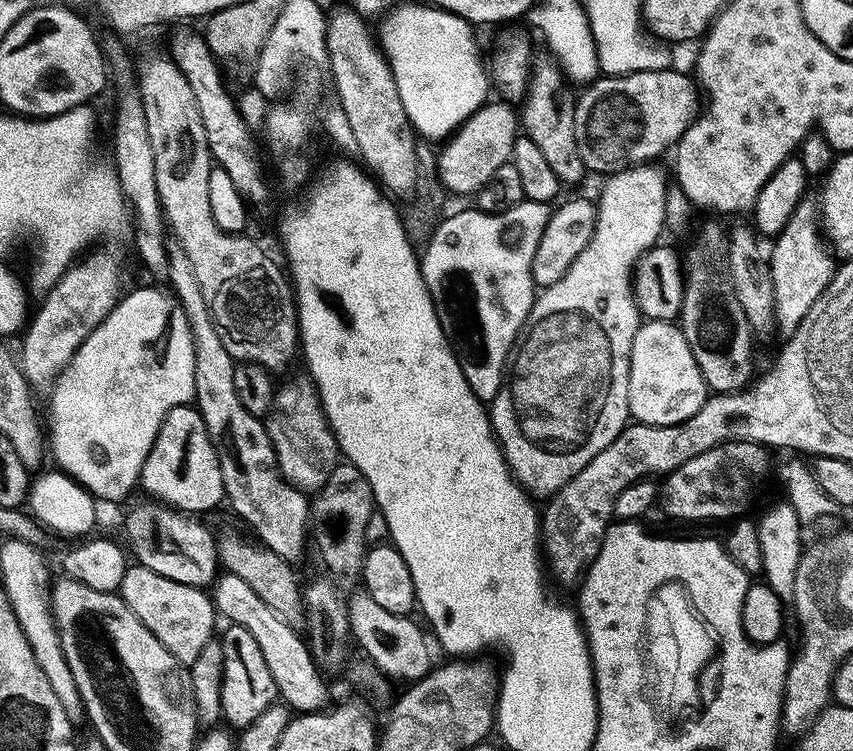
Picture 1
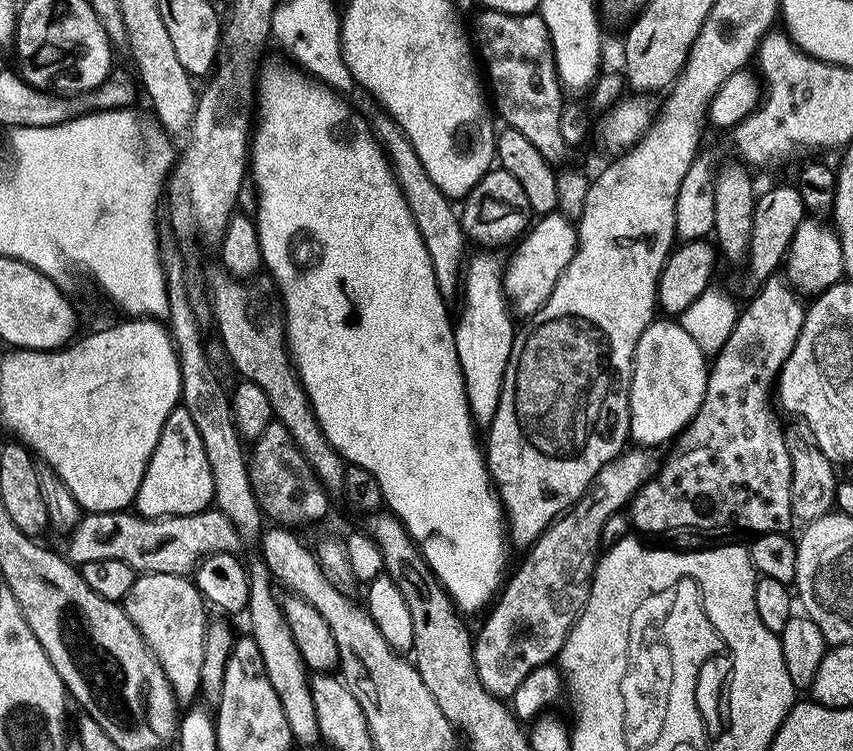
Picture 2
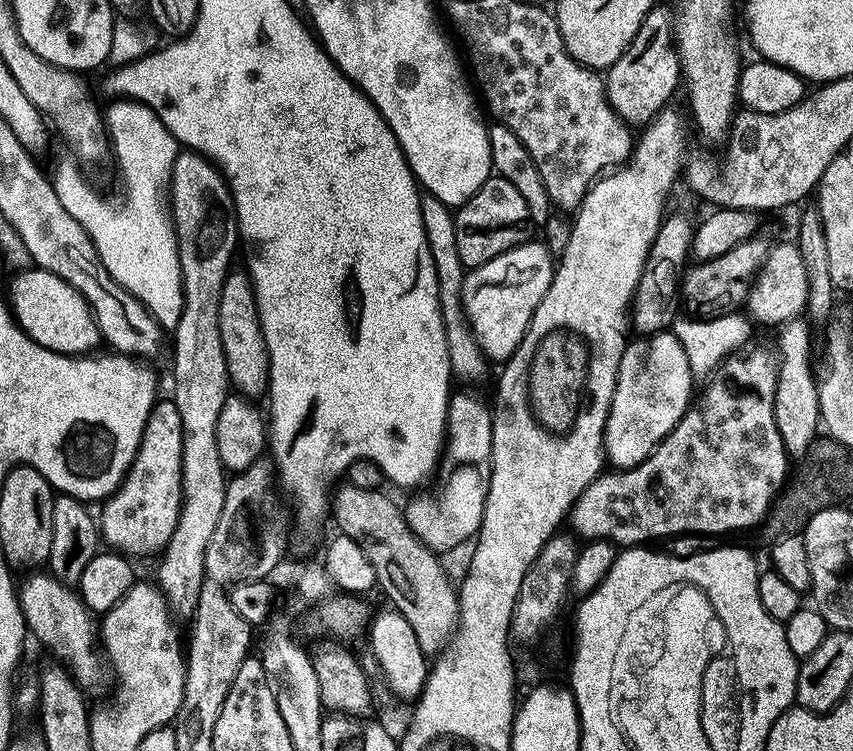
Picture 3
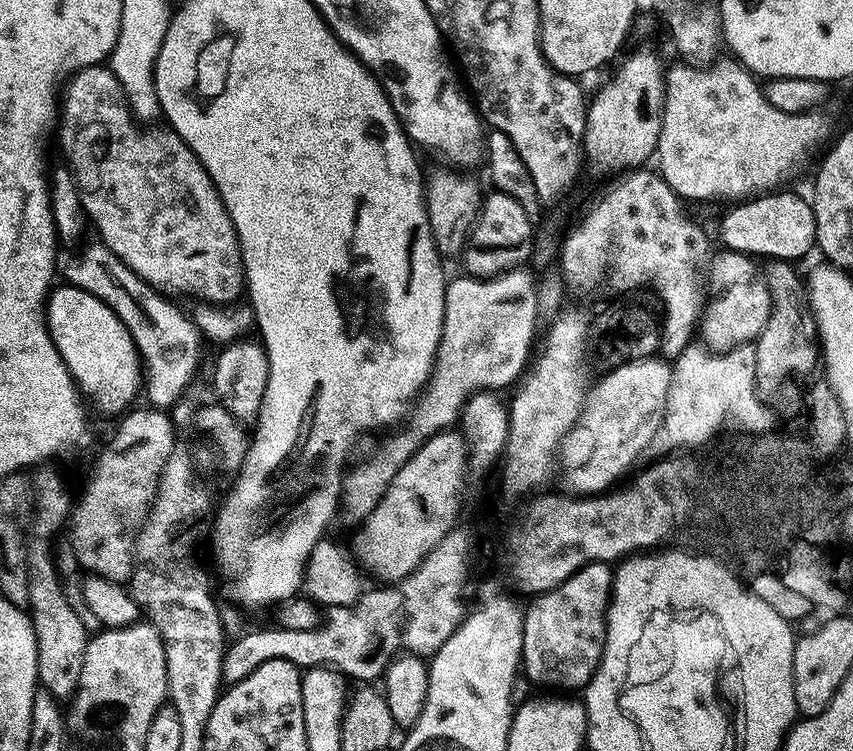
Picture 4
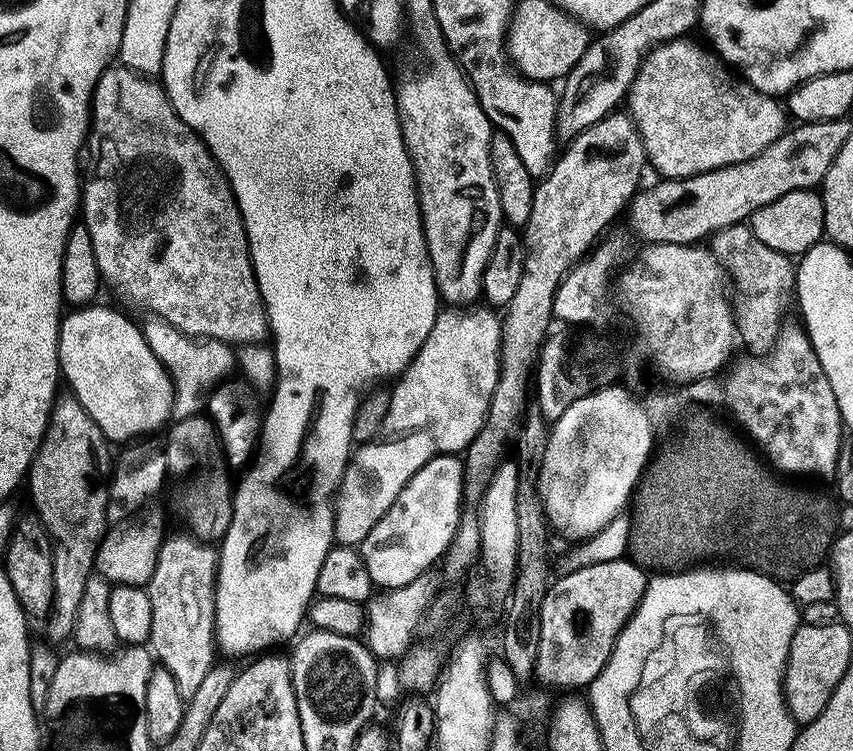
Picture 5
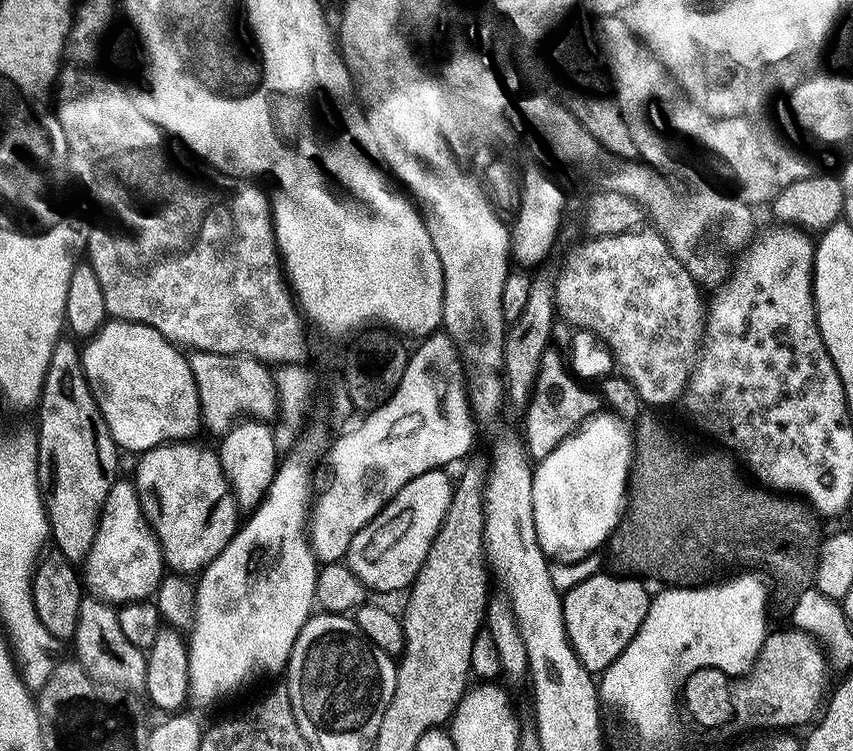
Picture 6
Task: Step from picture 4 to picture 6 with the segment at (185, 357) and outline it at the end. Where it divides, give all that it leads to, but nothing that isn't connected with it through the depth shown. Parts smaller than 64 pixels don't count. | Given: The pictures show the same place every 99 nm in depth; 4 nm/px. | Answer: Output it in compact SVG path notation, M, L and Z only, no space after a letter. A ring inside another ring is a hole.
M192 352L188 356L188 365L198 386L200 418L205 429L223 434L229 432L238 420L251 418L268 422L271 416L277 415L274 372L261 360L252 356Z

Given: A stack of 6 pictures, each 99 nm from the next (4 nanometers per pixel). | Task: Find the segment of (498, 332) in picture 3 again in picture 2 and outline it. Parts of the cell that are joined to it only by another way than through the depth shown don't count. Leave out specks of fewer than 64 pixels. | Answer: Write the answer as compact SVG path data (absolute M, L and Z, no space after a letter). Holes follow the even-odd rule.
M561 214L541 215L519 241L516 253L503 265L504 295L517 317L533 316L550 298L558 278L568 268L578 243L578 228L571 219Z

